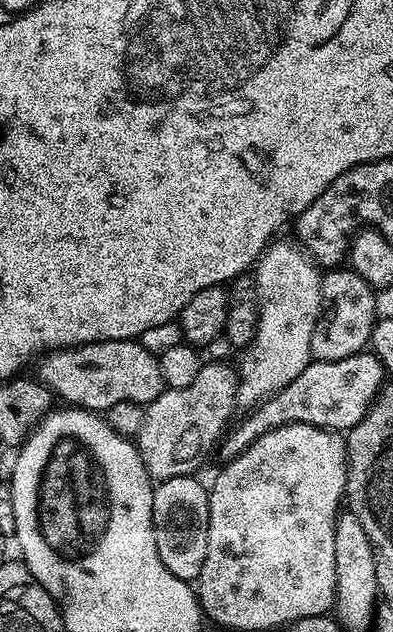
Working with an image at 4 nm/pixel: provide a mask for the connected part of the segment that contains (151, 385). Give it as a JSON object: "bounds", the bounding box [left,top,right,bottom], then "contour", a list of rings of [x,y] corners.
{"bounds":[37,340,164,411],"contour":[[[138,340],[98,341],[74,345],[71,349],[52,349],[38,358],[37,380],[51,388],[60,402],[71,407],[105,411],[117,403],[151,404],[164,391],[161,367],[156,354],[149,352]]]}

